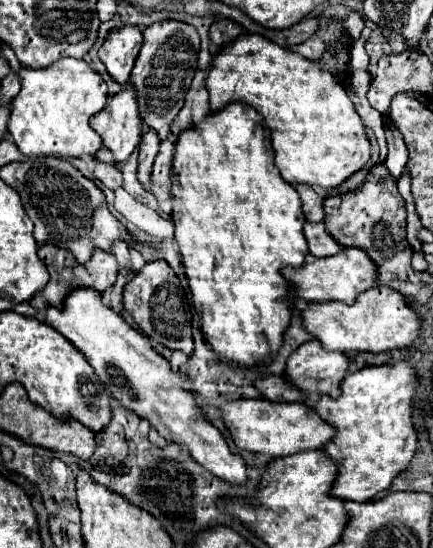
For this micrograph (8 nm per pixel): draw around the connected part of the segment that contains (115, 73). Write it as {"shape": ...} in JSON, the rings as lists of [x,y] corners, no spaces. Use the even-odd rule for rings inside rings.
{"shape":[[[122,26],[110,30],[98,56],[104,62],[108,74],[118,82],[126,84],[134,68],[134,60],[142,46],[142,30],[138,26]]]}

